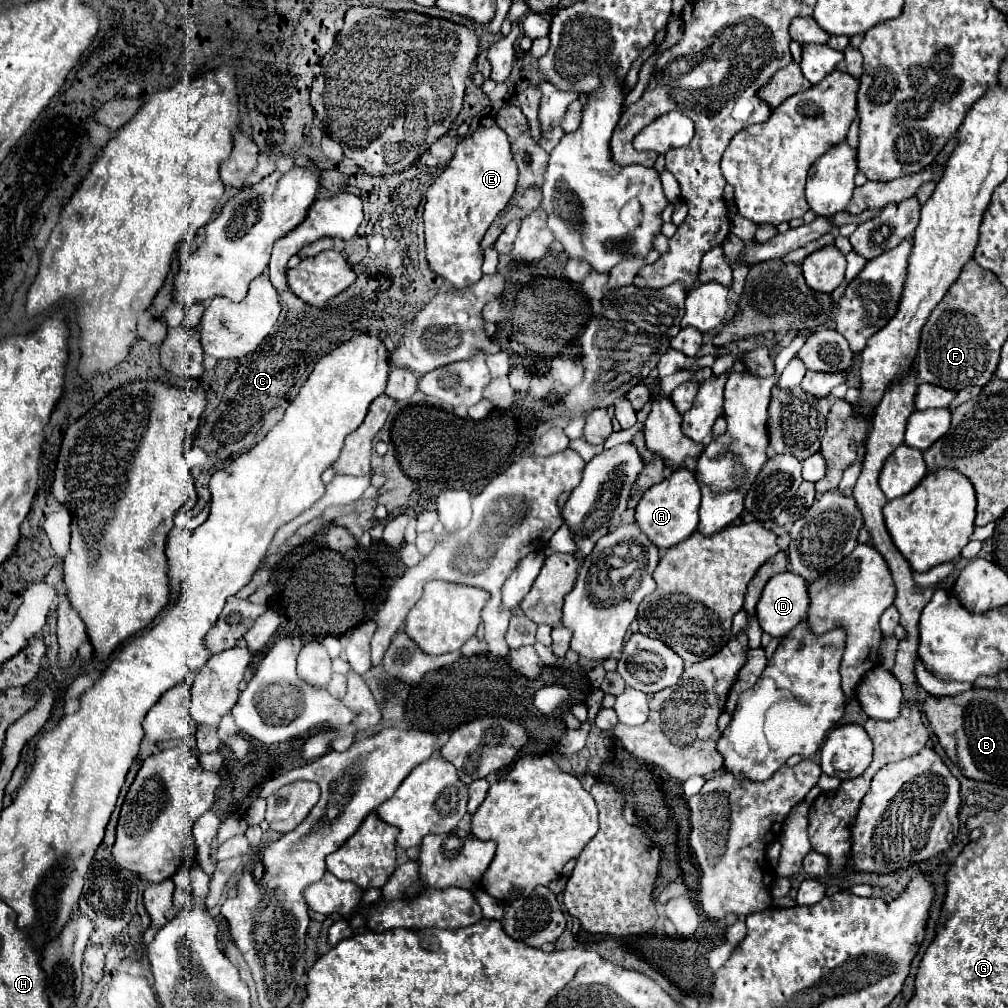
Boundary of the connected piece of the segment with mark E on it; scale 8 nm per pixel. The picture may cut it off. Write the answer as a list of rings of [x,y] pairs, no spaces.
[[[480,126],[458,142],[454,158],[426,192],[426,258],[438,276],[450,280],[456,288],[472,286],[482,278],[480,242],[498,212],[510,202],[516,180],[518,168],[512,160],[512,146],[500,126]]]

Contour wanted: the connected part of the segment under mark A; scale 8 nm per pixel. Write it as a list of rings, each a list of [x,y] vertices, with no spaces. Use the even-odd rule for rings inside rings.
[[[680,468],[670,478],[664,478],[660,484],[654,484],[650,490],[644,492],[640,504],[636,506],[636,524],[638,528],[660,548],[662,552],[676,546],[678,542],[686,540],[698,526],[698,506],[700,506],[700,488],[696,476]]]

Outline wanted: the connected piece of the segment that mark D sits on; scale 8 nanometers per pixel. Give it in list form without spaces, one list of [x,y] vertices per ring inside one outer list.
[[[782,572],[768,580],[760,596],[756,618],[760,628],[772,638],[786,636],[808,614],[806,580],[792,572]]]

